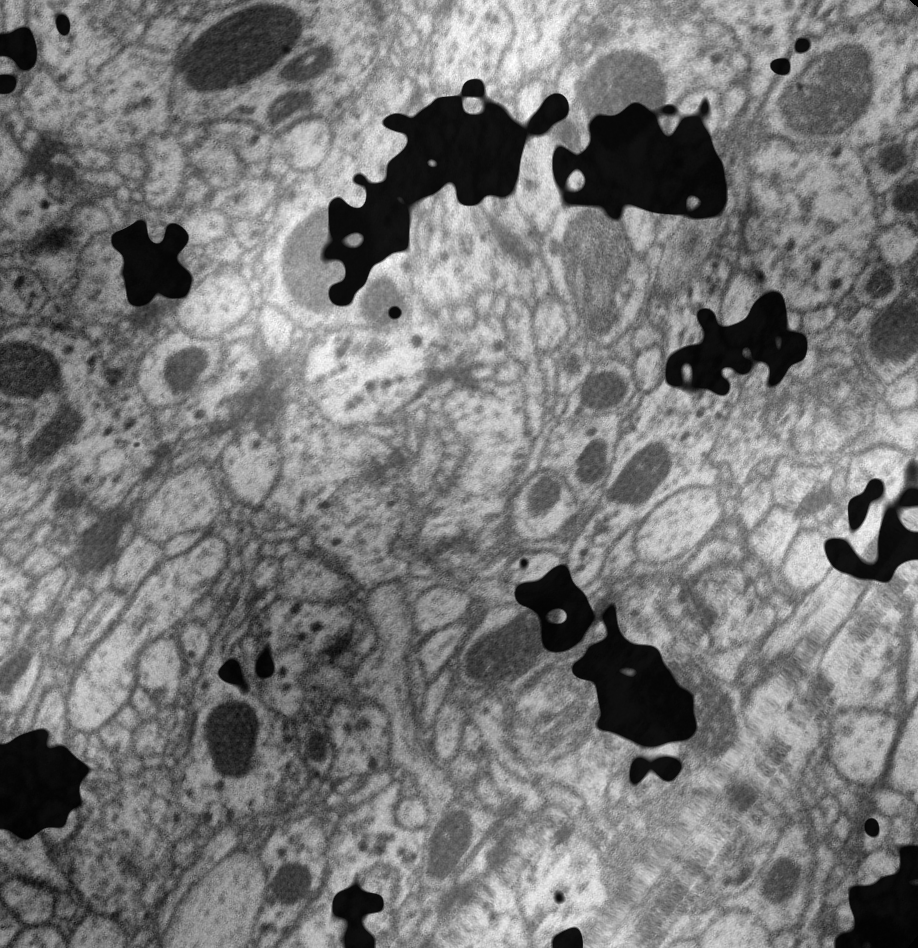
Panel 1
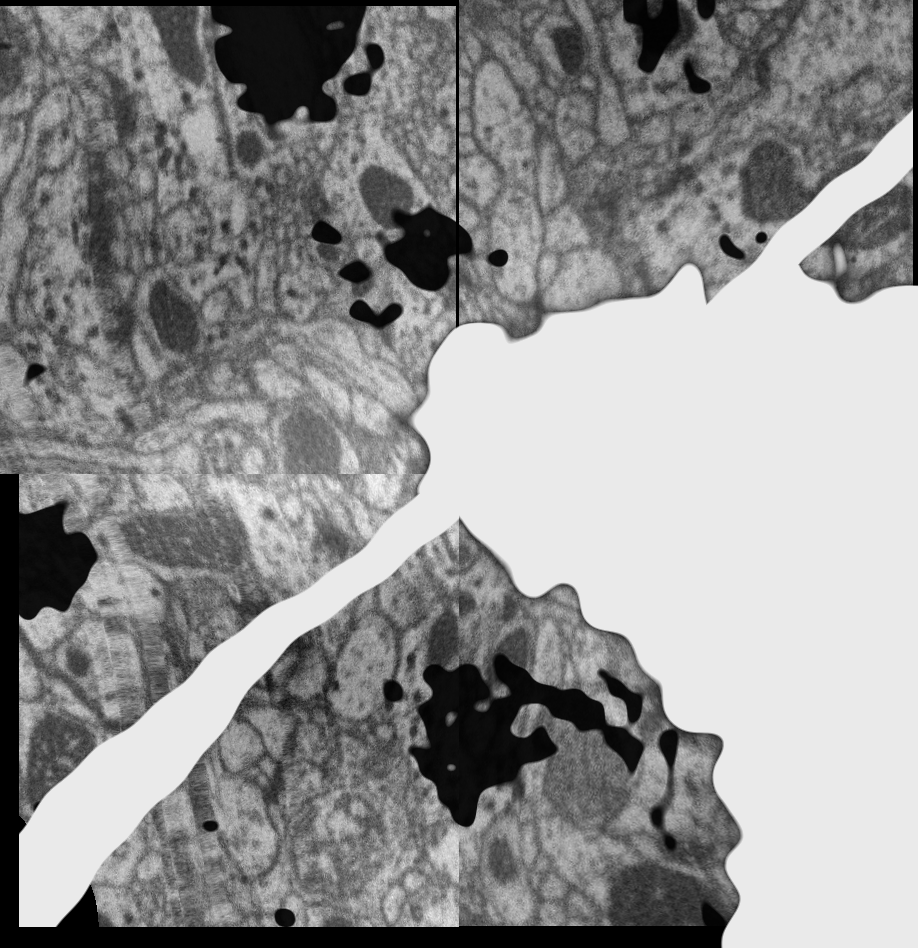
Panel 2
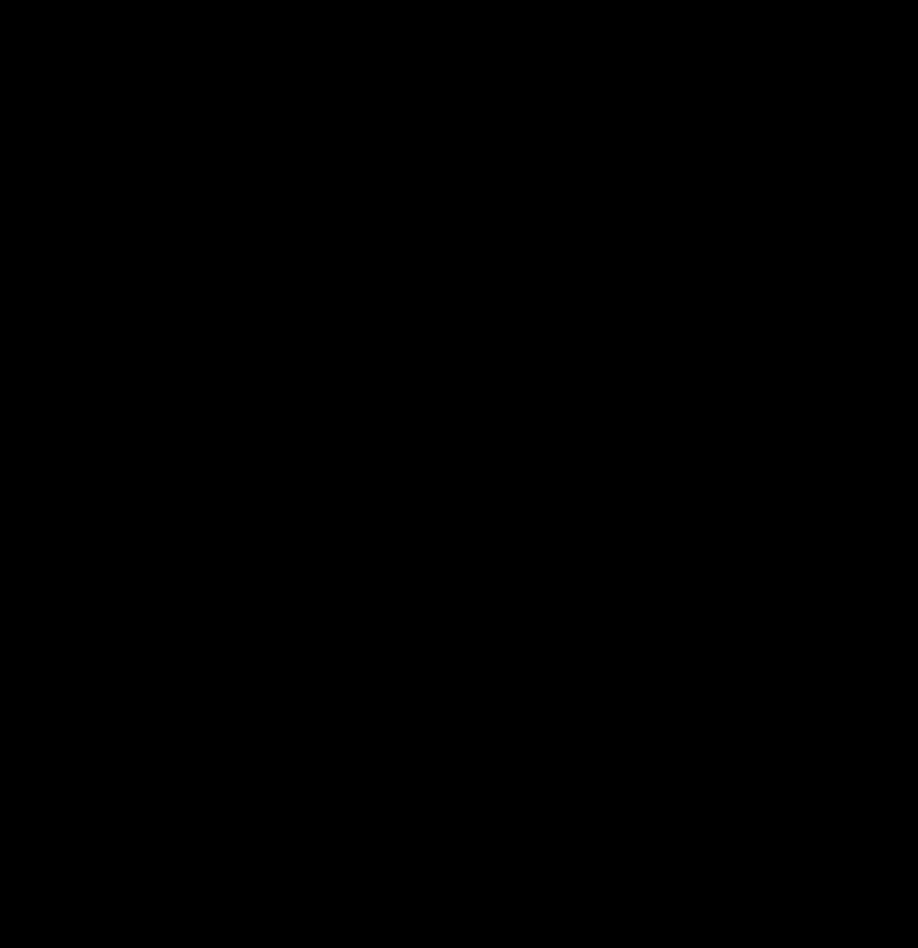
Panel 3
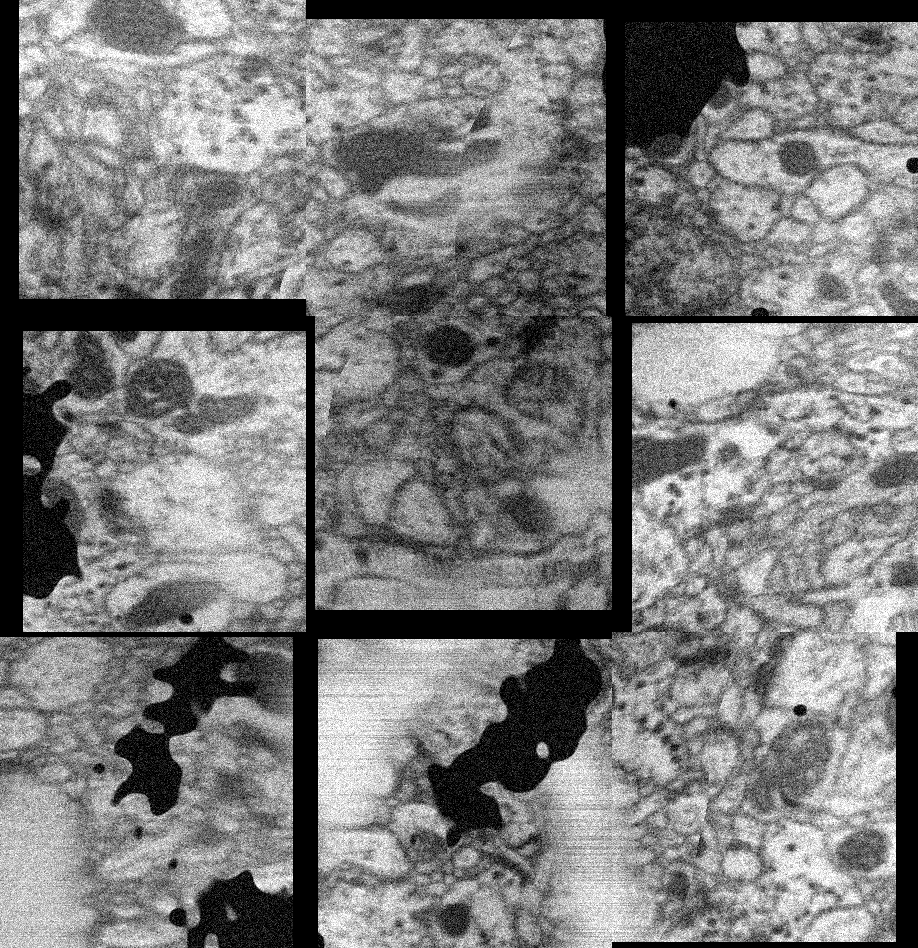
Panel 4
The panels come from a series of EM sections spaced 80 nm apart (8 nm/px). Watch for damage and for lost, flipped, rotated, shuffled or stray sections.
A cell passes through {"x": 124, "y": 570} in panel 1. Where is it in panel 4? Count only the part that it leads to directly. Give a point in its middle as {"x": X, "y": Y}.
{"x": 917, "y": 114}

